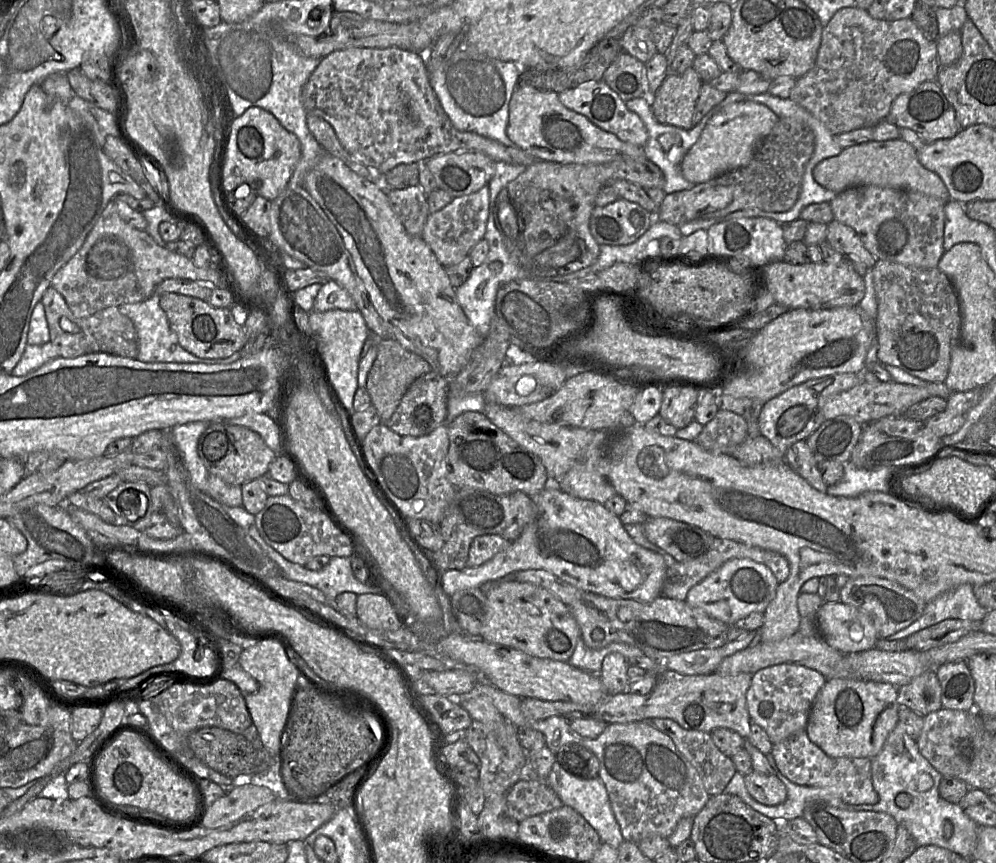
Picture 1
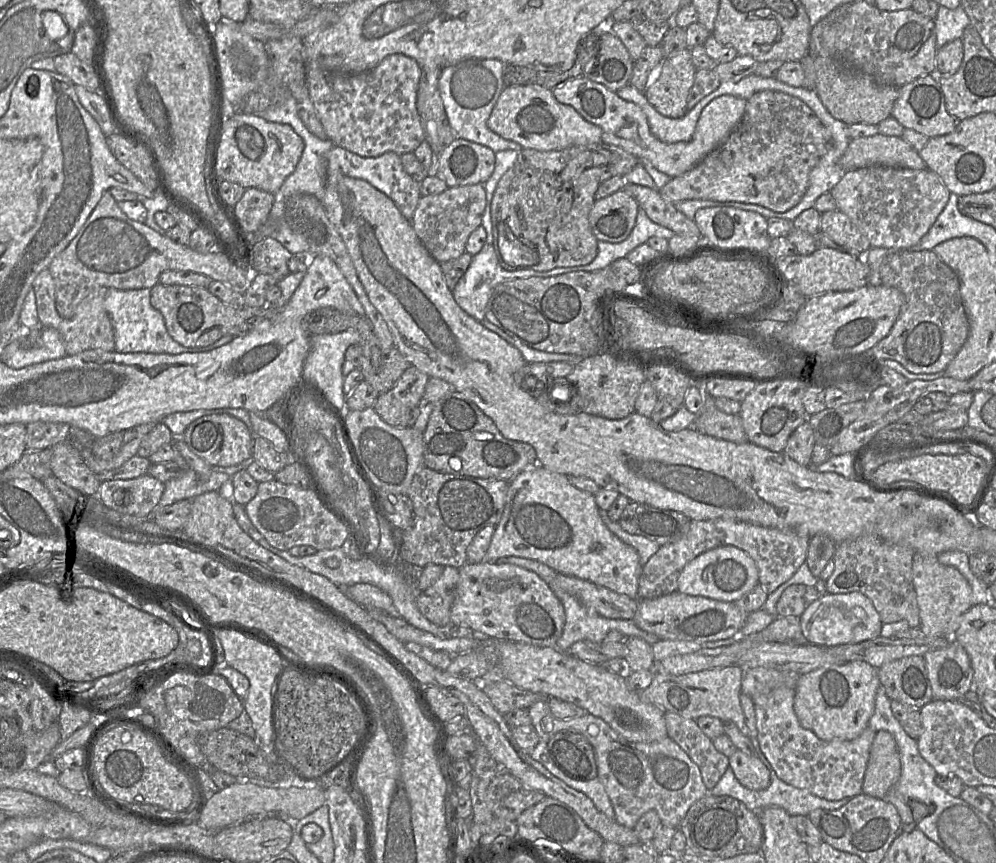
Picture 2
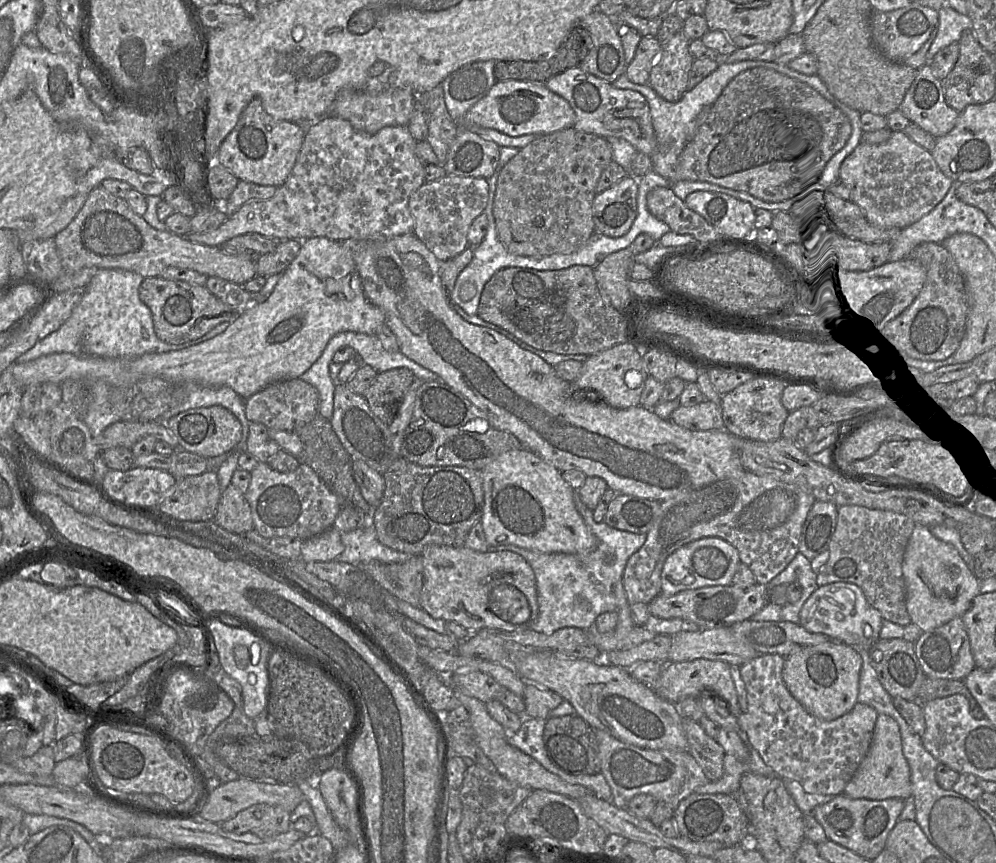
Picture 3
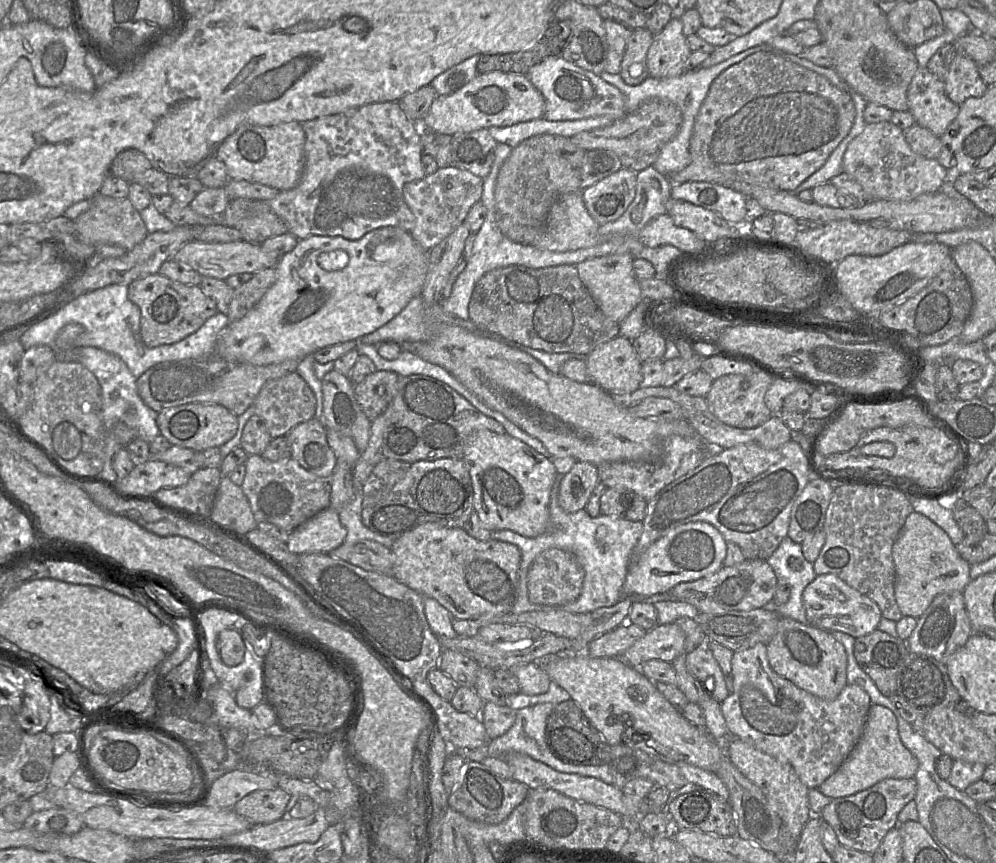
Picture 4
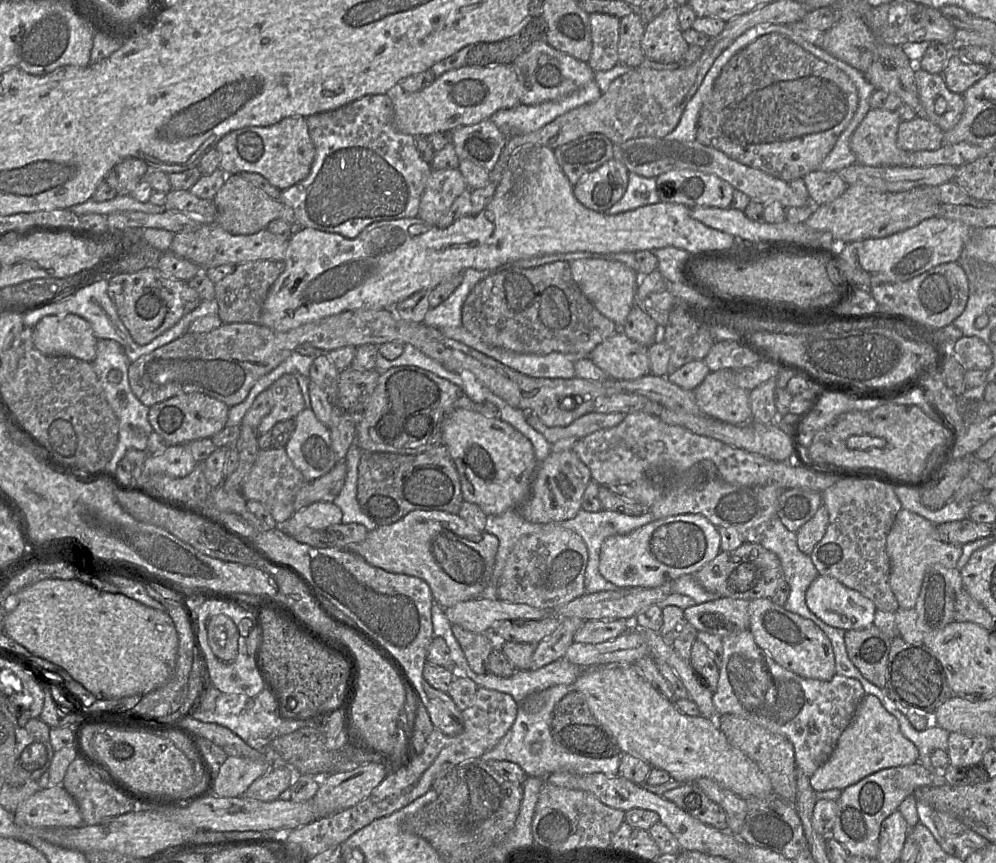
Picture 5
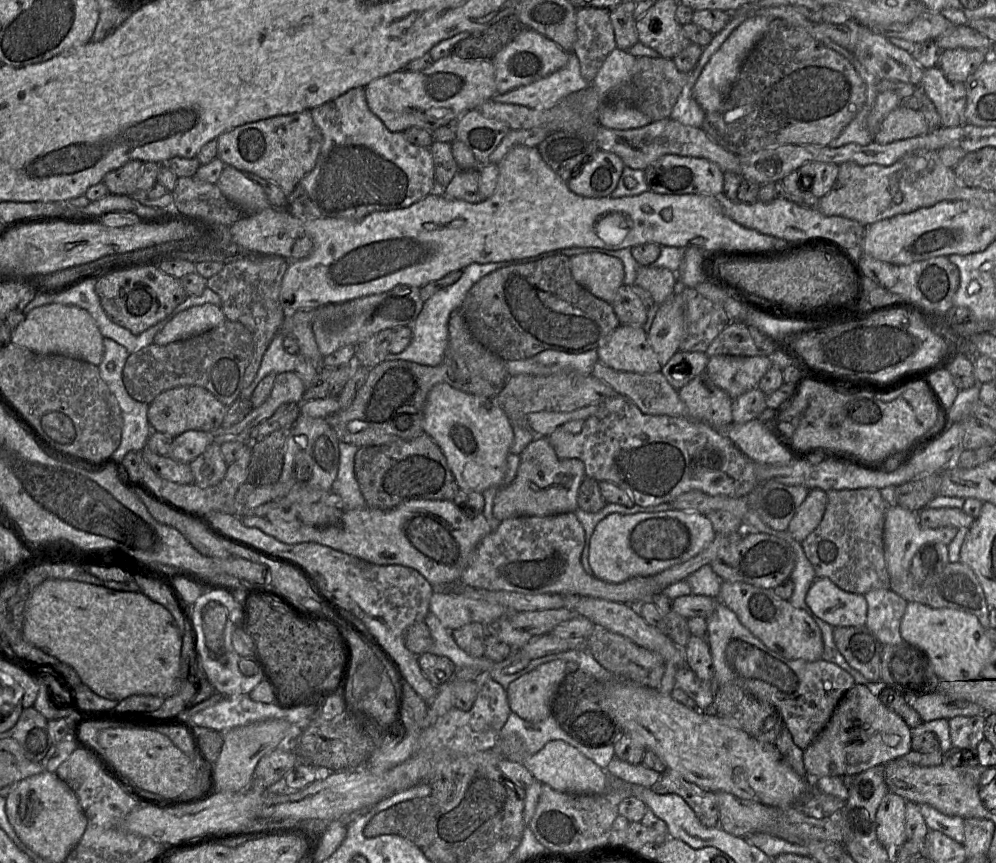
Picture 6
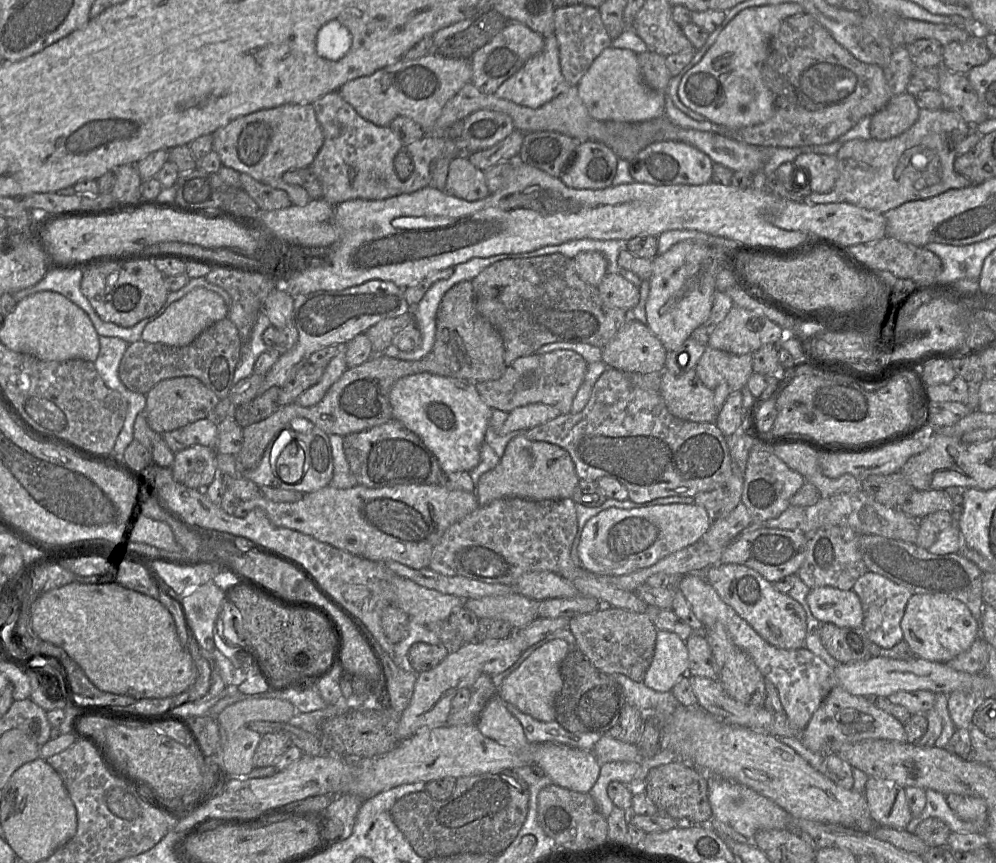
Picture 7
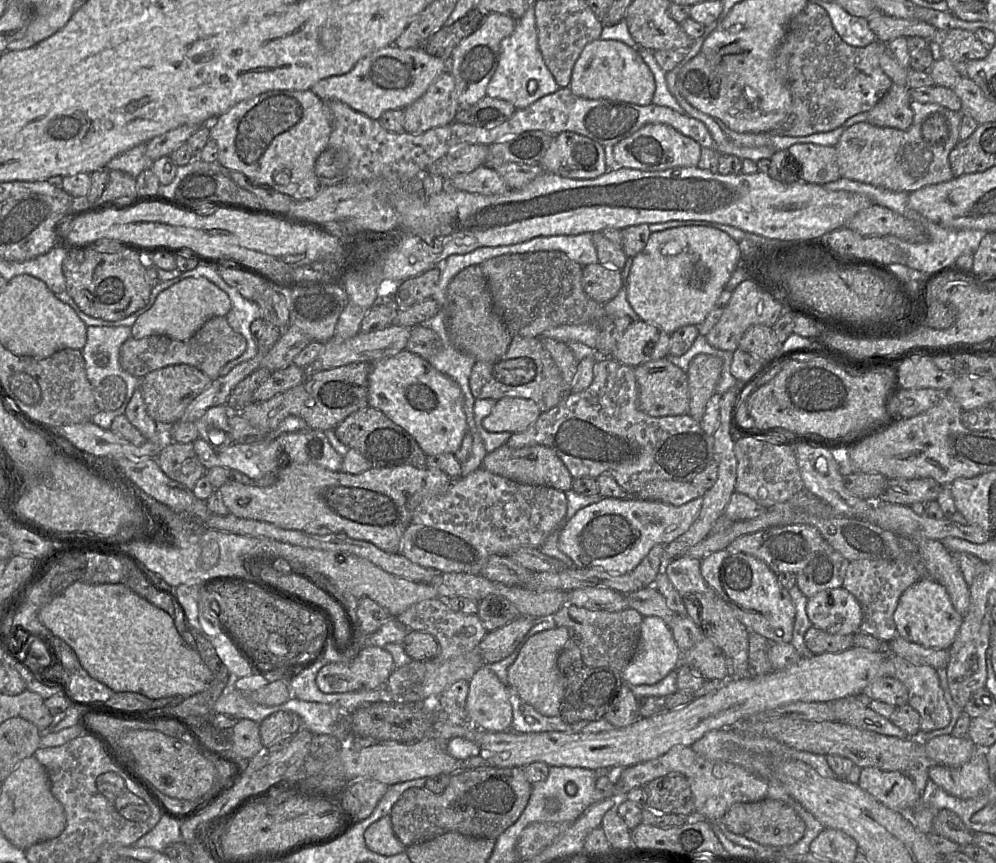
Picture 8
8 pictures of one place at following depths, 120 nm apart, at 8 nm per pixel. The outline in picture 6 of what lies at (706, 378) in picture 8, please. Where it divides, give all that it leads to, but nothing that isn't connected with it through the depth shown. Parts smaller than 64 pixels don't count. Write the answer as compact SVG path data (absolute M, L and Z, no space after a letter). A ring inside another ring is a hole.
M716 355L708 359L706 372L717 387L735 400L758 387L771 366L769 356Z

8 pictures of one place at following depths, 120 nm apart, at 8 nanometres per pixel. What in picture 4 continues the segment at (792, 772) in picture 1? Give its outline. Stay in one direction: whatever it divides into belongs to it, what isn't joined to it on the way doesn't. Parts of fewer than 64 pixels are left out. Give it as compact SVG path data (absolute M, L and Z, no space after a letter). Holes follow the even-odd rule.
M763 643L734 651L731 672L733 689L720 703L729 734L787 760L809 789L818 789L839 769L862 736L872 705L869 695L861 687L847 684L834 700L818 698L779 676L770 666Z

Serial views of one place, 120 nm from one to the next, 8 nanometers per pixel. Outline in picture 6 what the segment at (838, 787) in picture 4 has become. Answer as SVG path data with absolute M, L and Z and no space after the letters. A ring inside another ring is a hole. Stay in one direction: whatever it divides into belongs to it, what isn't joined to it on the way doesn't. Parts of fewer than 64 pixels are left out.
M855 684L840 700L829 722L813 742L803 750L808 777L852 776L901 758L912 751L910 727L877 696L861 684Z

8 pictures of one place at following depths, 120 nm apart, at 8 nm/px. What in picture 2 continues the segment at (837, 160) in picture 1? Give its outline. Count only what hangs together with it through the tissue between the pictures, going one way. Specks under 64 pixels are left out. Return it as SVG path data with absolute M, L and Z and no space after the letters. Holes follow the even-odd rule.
M881 133L851 140L839 159L839 166L843 172L869 166L915 170L927 167L919 156L919 151L902 136L888 136Z

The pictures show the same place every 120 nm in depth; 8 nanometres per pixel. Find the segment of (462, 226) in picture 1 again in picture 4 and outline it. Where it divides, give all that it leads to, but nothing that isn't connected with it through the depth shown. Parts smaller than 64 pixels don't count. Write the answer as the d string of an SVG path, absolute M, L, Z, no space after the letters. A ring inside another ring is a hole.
M455 166L439 168L423 179L407 183L403 195L415 216L415 225L411 232L413 238L425 250L430 250L449 237L465 222L471 207L481 201L483 184L483 178Z

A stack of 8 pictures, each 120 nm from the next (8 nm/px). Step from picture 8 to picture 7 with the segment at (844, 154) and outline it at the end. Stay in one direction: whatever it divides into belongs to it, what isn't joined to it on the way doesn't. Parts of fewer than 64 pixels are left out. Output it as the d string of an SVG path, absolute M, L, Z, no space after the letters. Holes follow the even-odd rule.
M946 108L920 109L915 123L902 134L887 139L853 139L842 144L837 152L838 175L833 190L841 202L873 210L882 214L905 202L924 200L950 189L966 188L971 182L954 170L956 147L970 131L964 119Z

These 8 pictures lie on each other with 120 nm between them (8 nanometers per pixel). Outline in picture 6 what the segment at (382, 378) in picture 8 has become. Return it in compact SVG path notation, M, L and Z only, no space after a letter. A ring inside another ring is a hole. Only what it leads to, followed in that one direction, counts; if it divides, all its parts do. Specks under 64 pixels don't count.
M439 383L430 390L426 399L424 433L430 436L443 452L459 489L482 493L488 488L498 488L504 485L514 433L511 420L494 399L469 394L449 384Z

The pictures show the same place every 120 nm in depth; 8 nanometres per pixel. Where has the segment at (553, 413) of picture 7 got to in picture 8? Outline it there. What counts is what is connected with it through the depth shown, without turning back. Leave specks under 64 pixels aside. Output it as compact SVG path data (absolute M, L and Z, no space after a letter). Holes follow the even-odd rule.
M504 397L495 401L491 413L483 420L483 427L489 432L517 433L527 429L541 413L530 399Z

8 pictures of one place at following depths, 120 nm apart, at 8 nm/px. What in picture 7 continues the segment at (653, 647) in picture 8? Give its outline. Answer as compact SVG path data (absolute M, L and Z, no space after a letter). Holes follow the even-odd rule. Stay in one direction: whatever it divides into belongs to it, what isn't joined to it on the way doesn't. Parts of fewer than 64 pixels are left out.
M658 630L653 660L645 674L643 684L657 692L672 691L674 685L688 674L688 663L685 641L673 632Z

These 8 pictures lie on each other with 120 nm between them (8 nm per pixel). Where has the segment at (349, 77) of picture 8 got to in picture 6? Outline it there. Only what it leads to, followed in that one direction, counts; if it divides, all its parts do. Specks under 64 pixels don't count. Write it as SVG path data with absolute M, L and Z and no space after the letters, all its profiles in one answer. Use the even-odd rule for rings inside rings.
M454 55L434 61L421 71L400 70L377 78L364 89L370 110L392 132L404 132L410 127L433 132L497 94L491 59L465 60Z

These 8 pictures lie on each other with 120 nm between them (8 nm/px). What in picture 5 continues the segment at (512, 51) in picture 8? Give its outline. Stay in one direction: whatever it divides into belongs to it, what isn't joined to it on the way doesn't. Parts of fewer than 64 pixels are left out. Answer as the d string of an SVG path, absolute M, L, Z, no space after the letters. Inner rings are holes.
M591 81L568 96L537 105L519 104L501 109L489 119L507 138L512 138L535 132L566 112L597 101L602 94L596 82Z

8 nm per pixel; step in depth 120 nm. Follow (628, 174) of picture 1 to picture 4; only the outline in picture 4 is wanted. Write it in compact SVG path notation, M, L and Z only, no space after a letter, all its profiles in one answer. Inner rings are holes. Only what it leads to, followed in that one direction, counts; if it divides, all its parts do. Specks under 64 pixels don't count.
M553 134L532 136L515 147L500 168L495 185L495 217L502 234L516 243L537 245L556 199L567 193L582 192L581 167L585 155L586 150L573 144L570 138Z

